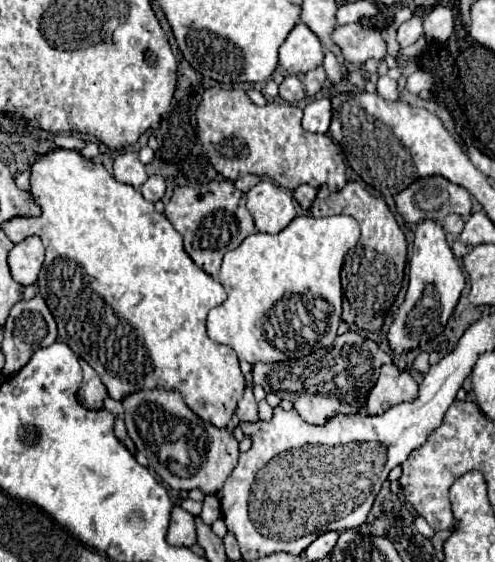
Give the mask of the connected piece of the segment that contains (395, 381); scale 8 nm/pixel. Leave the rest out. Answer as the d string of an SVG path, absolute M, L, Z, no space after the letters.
M393 363L383 365L377 385L369 391L365 409L369 415L381 415L397 403L413 401L417 397L417 387L419 385L407 371L401 371Z

